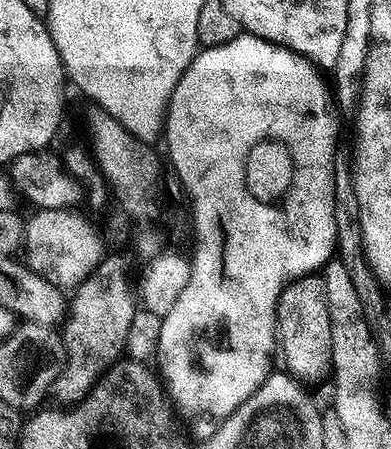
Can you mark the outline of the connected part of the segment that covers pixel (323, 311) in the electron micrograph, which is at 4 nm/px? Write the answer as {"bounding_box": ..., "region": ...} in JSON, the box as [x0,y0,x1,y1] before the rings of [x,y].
{"bounding_box":[275,273,333,384],"region":[[[318,273],[308,274],[306,278],[298,278],[297,281],[291,282],[281,292],[279,297],[279,306],[275,309],[275,317],[277,319],[277,338],[281,343],[281,354],[283,350],[283,362],[286,373],[291,377],[299,379],[304,384],[312,384],[311,382],[319,382],[322,378],[330,379],[333,374],[333,365],[331,363],[331,321],[329,320],[329,308],[327,307],[327,288],[324,279]]]}

